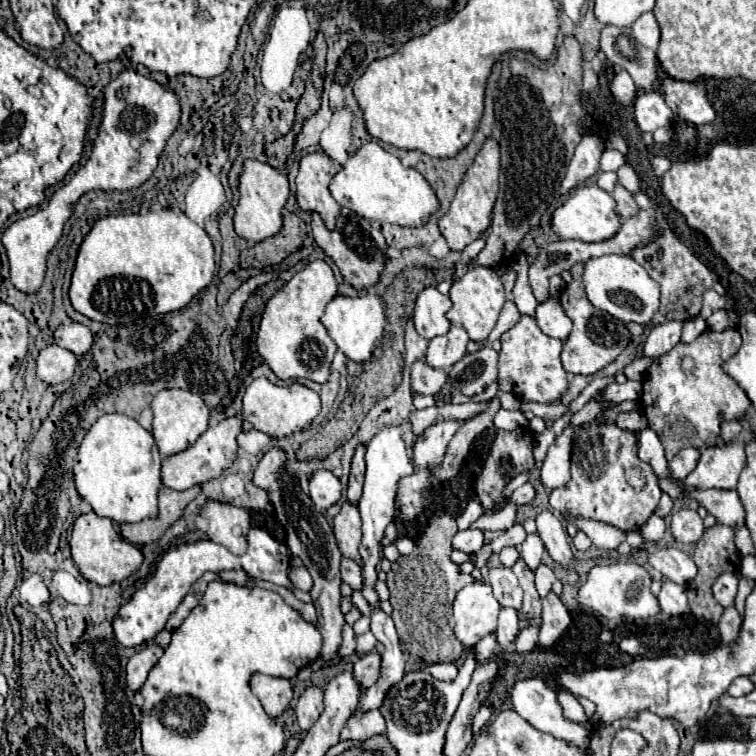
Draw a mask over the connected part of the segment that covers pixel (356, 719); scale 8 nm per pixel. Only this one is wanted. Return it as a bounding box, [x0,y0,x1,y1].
[340,708,386,740]

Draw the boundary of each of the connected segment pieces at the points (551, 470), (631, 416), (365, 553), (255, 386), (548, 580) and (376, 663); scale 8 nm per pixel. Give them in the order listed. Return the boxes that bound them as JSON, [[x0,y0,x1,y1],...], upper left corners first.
[[542,424,580,492],[615,411,648,432],[358,424,412,604],[242,378,320,438],[534,564,556,598],[354,652,380,692]]

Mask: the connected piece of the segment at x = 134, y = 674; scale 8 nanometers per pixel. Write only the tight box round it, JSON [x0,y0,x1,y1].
[126,642,162,692]

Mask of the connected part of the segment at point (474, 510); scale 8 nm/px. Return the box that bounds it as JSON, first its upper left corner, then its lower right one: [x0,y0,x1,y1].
[456,498,484,530]

